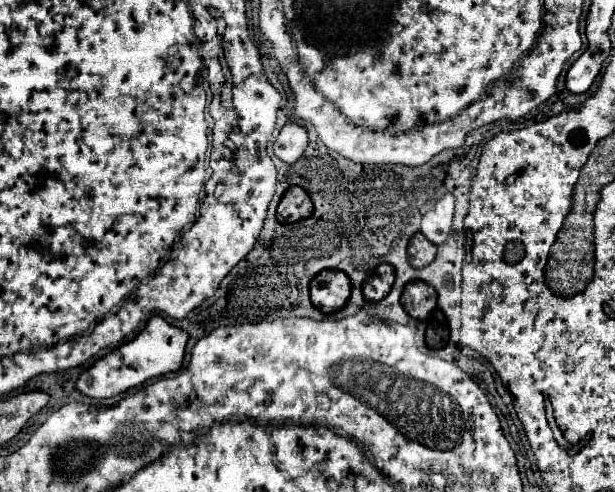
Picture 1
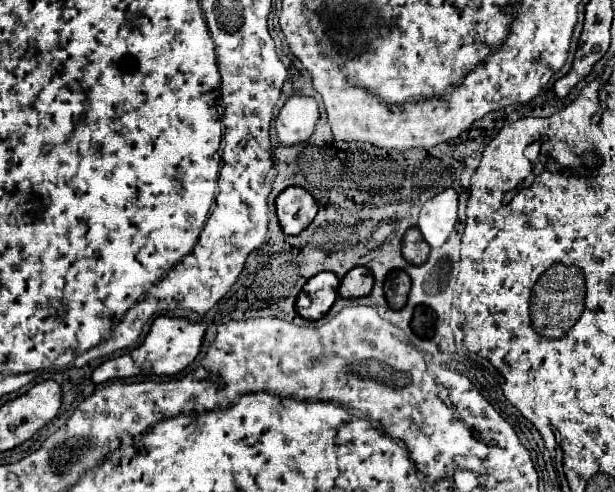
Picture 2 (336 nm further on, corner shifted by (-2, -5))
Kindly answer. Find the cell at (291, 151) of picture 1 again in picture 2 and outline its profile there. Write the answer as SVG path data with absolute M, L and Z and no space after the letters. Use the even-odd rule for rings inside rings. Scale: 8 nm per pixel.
M292 96L276 118L276 136L282 146L306 142L318 122L318 104L314 98Z

